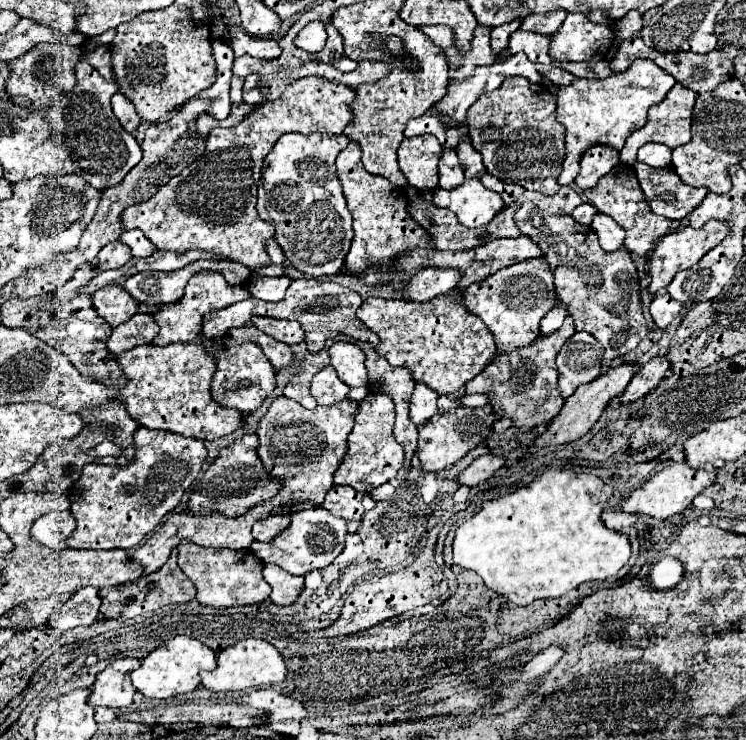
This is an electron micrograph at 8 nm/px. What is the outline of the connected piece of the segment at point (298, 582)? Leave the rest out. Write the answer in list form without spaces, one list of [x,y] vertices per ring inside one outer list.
[[[265,565],[263,577],[273,587],[271,601],[275,605],[293,605],[297,601],[301,587],[303,587],[303,577],[289,575],[287,571],[279,569],[277,565]]]

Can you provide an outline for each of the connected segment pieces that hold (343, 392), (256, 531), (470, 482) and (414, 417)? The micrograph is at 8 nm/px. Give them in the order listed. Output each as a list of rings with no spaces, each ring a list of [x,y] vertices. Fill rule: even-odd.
[[[327,365],[323,371],[319,371],[313,377],[313,385],[311,385],[311,393],[317,399],[319,405],[333,405],[339,403],[347,397],[351,387],[347,387],[343,381],[339,381],[335,369],[331,369],[331,365]]]
[[[275,515],[275,517],[267,517],[263,521],[257,521],[253,525],[253,537],[261,543],[273,541],[283,529],[287,529],[289,525],[289,515]]]
[[[481,455],[459,475],[459,483],[467,485],[467,487],[485,483],[497,469],[503,467],[503,463],[505,463],[505,459],[499,455]]]
[[[421,381],[415,383],[415,391],[411,395],[411,401],[409,401],[409,417],[415,425],[423,425],[427,423],[433,415],[437,415],[437,399],[439,399],[439,393],[435,393],[433,389],[427,389],[427,385],[423,385]]]

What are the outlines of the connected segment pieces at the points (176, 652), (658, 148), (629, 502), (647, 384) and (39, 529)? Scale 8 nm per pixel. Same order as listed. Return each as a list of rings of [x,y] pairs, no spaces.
[[[177,635],[165,643],[161,643],[157,649],[153,649],[143,661],[141,667],[131,673],[131,681],[139,693],[151,699],[167,699],[173,695],[189,693],[199,685],[199,673],[203,669],[215,669],[217,665],[217,655],[211,651],[207,645],[201,641],[187,637],[187,635]]]
[[[647,143],[645,147],[639,147],[637,161],[647,163],[651,167],[667,167],[671,165],[671,149],[659,143]]]
[[[675,463],[671,467],[661,469],[649,481],[645,481],[641,487],[637,487],[631,493],[631,497],[623,501],[625,511],[629,511],[629,513],[645,513],[645,505],[647,505],[647,515],[651,515],[655,519],[673,517],[677,513],[683,513],[693,503],[693,499],[705,487],[709,487],[715,481],[715,477],[717,477],[717,469],[713,465],[707,465],[705,469],[691,469],[687,463]]]
[[[655,357],[647,363],[643,363],[639,373],[631,379],[627,389],[621,393],[619,401],[623,405],[627,405],[627,403],[633,403],[633,401],[645,397],[651,389],[655,389],[659,385],[659,381],[665,377],[667,369],[669,369],[669,361],[665,357]]]
[[[51,511],[39,517],[31,527],[31,537],[51,549],[65,549],[65,539],[75,529],[75,519],[69,511]]]

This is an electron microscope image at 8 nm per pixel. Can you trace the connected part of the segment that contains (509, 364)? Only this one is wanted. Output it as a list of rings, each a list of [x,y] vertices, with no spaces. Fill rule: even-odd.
[[[565,317],[563,325],[551,335],[539,335],[531,345],[513,349],[511,353],[497,353],[493,361],[465,385],[465,395],[483,393],[489,397],[489,405],[497,417],[507,417],[519,431],[531,431],[543,423],[549,423],[563,407],[563,397],[557,389],[555,355],[563,343],[575,333],[571,317]]]

